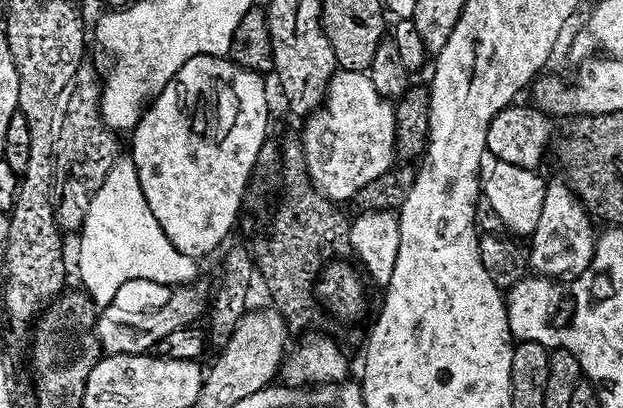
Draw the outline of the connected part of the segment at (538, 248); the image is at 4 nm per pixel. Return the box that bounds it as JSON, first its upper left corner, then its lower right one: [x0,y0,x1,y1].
[528,184,594,279]

